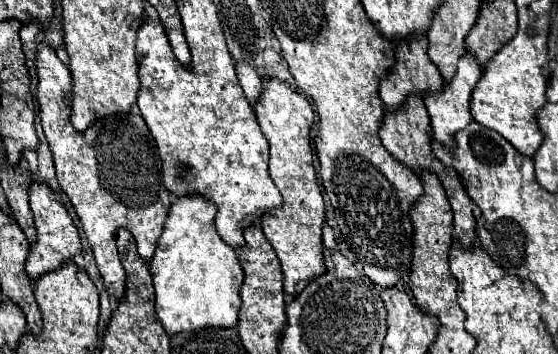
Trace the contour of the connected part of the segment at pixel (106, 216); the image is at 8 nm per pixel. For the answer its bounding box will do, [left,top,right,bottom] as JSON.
[35,43,171,299]

